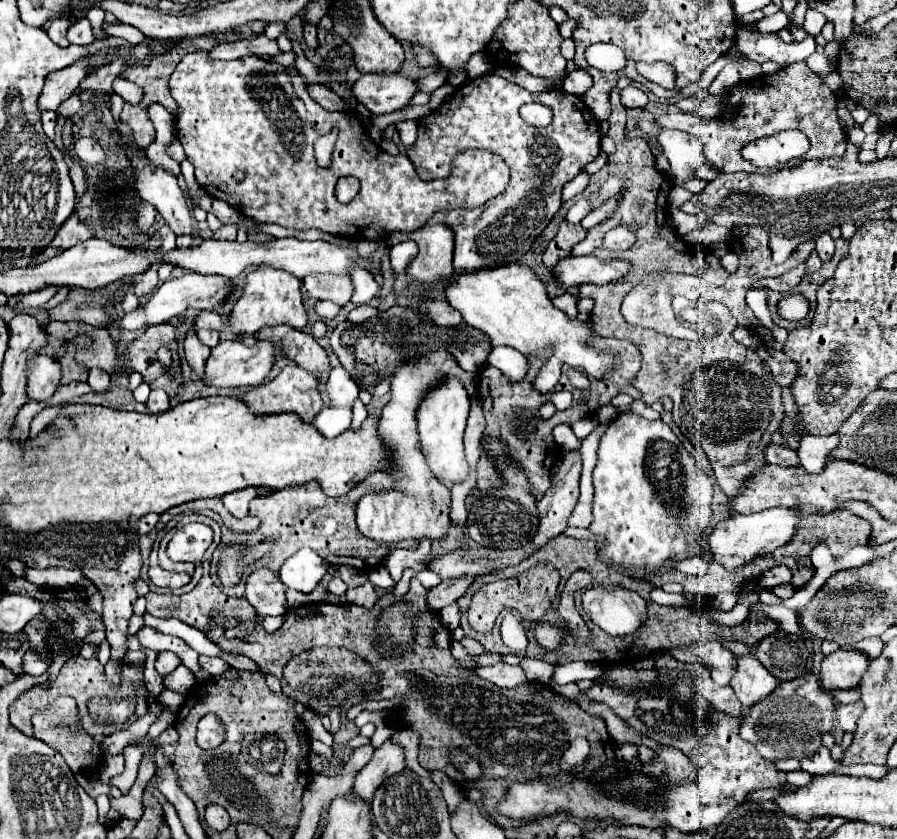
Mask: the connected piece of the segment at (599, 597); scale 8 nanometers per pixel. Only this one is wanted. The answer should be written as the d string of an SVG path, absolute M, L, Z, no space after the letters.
M620 586L586 590L582 606L594 624L614 637L636 632L646 620L646 602L636 592Z

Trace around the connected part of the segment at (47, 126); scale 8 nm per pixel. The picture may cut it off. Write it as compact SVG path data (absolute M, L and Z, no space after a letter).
M44 112L42 114L42 126L44 126L44 134L54 142L54 126L56 126L56 112Z

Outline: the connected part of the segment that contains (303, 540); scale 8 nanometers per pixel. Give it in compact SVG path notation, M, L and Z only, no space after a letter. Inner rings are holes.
M372 474L368 480L354 486L342 498L324 496L324 492L320 490L320 486L316 482L304 484L304 486L288 486L284 490L278 490L278 492L272 492L272 494L266 494L266 496L256 496L250 502L250 516L258 516L262 526L260 526L258 532L252 532L252 534L231 534L230 530L224 526L219 514L208 510L209 513L206 515L215 520L221 528L221 544L214 551L211 559L210 576L213 582L217 587L222 588L217 576L217 566L221 550L224 545L228 544L228 541L231 543L244 541L254 544L260 542L260 540L274 538L274 550L266 558L249 564L241 582L234 589L228 589L228 596L231 597L244 598L246 578L254 569L268 568L278 576L278 570L280 570L282 562L286 562L286 558L290 554L298 552L304 546L312 548L320 558L324 558L328 564L334 564L334 566L350 566L350 568L356 568L356 570L362 570L362 572L368 572L368 570L376 568L378 564L382 564L384 554L390 549L383 544L376 549L376 552L372 550L374 542L370 538L364 538L364 534L360 534L360 530L356 526L356 504L360 502L362 496L374 494L374 492L380 492L380 490L390 490L392 486L394 486L392 478L382 476L382 474ZM334 556L338 556L340 560L334 560Z

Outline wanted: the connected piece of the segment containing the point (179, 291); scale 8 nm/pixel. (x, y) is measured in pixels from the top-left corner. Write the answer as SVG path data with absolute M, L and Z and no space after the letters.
M190 272L190 274L184 274L182 278L160 284L158 290L152 292L150 300L144 306L140 306L138 310L128 312L128 314L124 314L124 318L116 318L116 320L118 320L118 326L124 330L140 330L146 326L156 326L156 324L168 322L170 318L180 316L182 312L186 312L190 308L192 310L218 310L220 306L226 304L228 296L234 292L234 288L236 288L236 284L224 276L202 276L202 274Z

